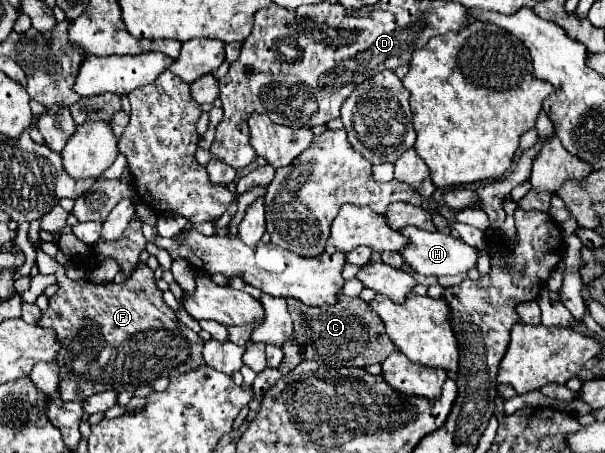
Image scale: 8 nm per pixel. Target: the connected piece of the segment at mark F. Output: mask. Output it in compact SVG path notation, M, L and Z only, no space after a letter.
M139 264L133 276L121 286L115 282L93 284L89 280L69 280L67 276L57 278L59 290L49 298L49 308L41 312L39 326L51 328L57 334L59 354L59 396L61 400L85 400L91 394L103 390L137 390L139 386L149 386L161 376L179 376L191 372L205 364L203 360L203 338L183 326L175 312L167 308L161 298L161 290L155 286L153 270L147 264Z

